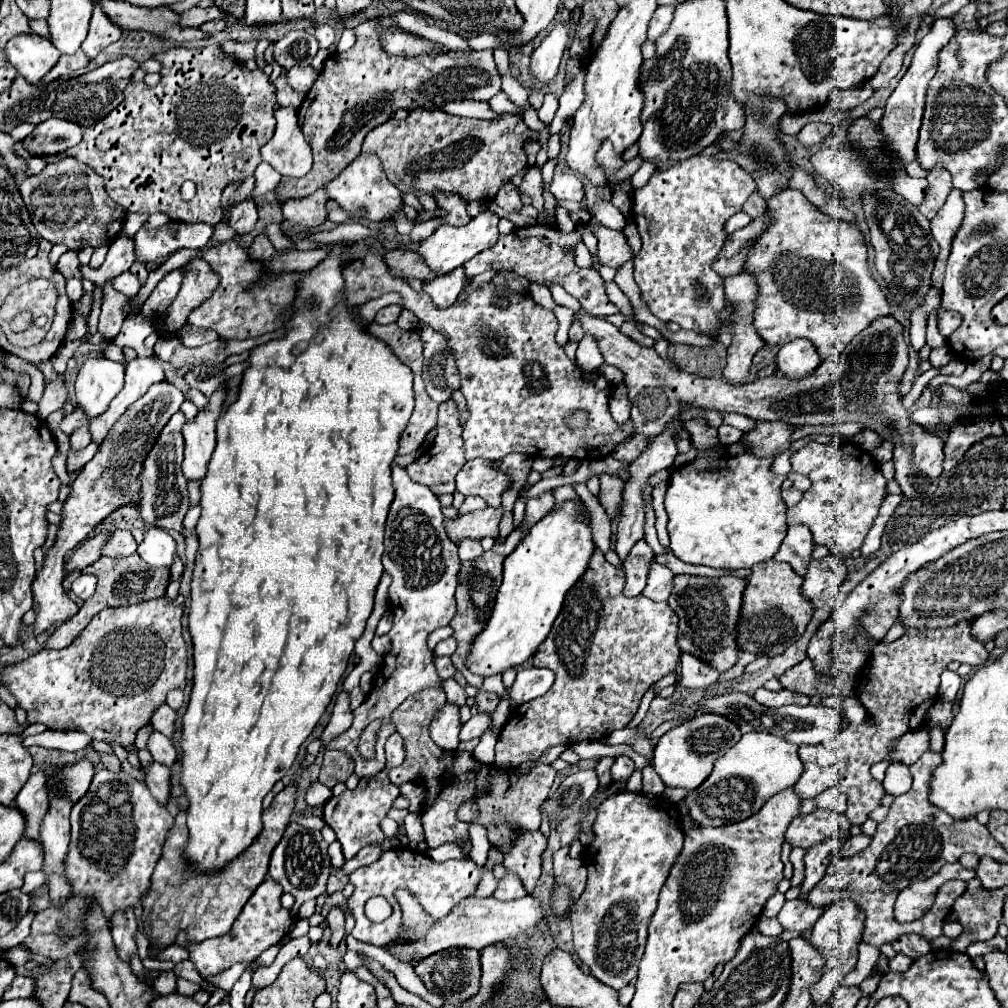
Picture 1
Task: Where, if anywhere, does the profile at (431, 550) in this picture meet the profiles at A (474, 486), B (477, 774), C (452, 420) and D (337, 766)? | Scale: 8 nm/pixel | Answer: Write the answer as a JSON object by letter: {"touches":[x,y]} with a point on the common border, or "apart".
{"A":"apart","B":{"touches":[404,700]},"C":{"touches":[420,483]},"D":{"touches":[347,754]}}

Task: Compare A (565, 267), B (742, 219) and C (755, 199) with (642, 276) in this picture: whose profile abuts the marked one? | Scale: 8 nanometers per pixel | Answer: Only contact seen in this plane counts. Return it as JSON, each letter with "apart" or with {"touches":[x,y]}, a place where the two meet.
{"A":"apart","B":{"touches":[727,221]},"C":{"touches":[747,198]}}

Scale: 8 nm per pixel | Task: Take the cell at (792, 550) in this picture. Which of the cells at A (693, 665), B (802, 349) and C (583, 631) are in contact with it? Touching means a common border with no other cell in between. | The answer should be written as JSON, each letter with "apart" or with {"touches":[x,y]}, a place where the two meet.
{"A":"apart","B":"apart","C":"apart"}

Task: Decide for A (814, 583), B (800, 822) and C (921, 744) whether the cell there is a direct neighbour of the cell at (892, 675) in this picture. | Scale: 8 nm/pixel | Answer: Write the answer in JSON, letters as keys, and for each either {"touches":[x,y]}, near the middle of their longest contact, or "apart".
{"A":"apart","B":{"touches":[847,818]},"C":{"touches":[912,730]}}

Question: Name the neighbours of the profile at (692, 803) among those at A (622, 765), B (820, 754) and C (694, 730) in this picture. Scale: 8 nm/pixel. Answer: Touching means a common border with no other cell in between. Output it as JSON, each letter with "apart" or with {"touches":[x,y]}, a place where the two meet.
{"A":"apart","B":{"touches":[802,765]},"C":{"touches":[715,761]}}

